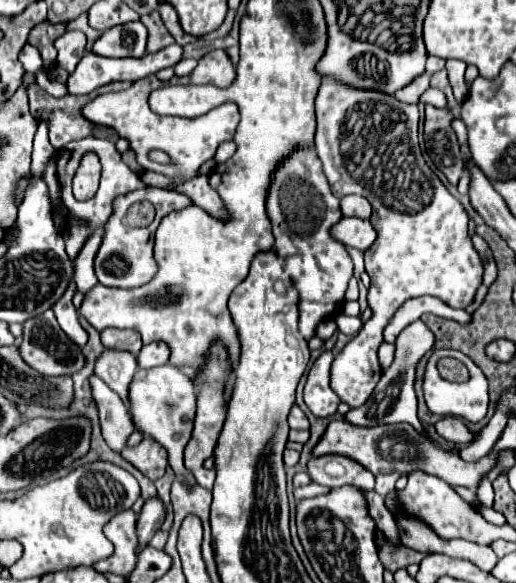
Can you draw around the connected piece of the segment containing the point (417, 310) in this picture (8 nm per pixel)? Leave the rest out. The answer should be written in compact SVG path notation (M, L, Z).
M419 296L419 298L407 300L403 306L397 308L397 312L393 314L393 318L389 320L389 323L383 331L384 341L394 344L403 328L411 324L413 320L421 318L425 312L443 316L443 318L447 318L447 320L455 320L455 322L459 322L459 324L467 324L469 320L473 320L469 312L465 312L465 310L455 310L455 308L447 306L445 302L437 300L435 296Z

